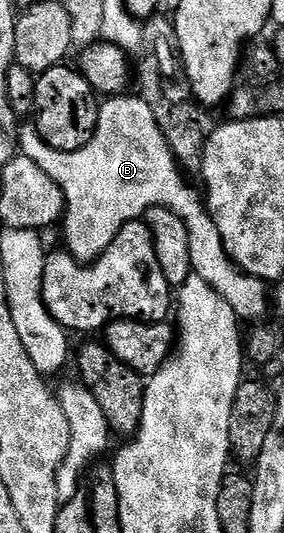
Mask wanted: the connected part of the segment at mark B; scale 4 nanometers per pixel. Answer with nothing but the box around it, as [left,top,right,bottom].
[20,93,268,321]

